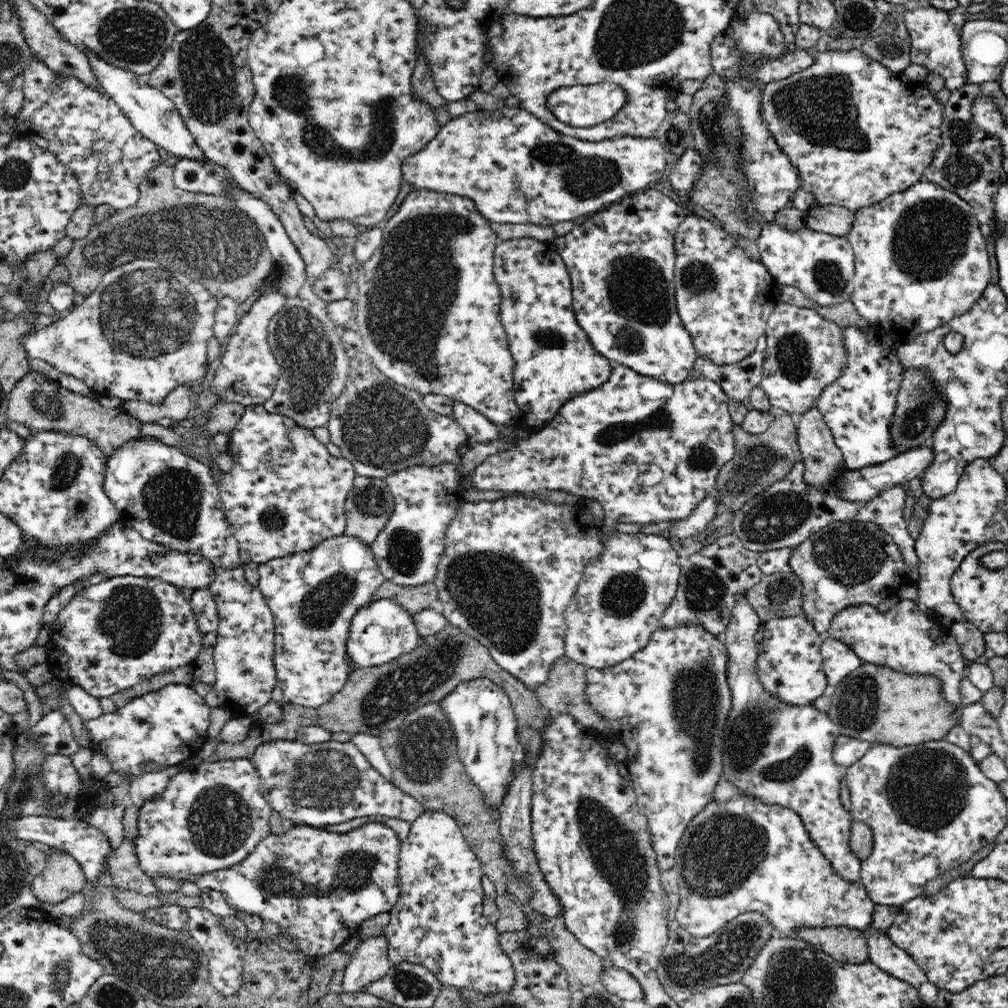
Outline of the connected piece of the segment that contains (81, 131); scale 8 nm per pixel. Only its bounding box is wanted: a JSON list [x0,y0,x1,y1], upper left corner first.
[15,59,161,211]

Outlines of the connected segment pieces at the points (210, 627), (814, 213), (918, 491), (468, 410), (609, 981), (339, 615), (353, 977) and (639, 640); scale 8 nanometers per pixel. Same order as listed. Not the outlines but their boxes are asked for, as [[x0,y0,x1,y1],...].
[[187,587,220,636],[804,204,855,236],[902,477,932,540],[452,401,498,444],[601,963,645,1001],[257,534,385,709],[342,933,391,993],[565,532,680,668]]

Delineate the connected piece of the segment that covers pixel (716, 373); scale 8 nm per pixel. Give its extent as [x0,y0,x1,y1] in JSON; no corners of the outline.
[690,335,767,402]

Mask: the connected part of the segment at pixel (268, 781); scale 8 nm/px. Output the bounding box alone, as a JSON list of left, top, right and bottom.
[251,740,425,828]

